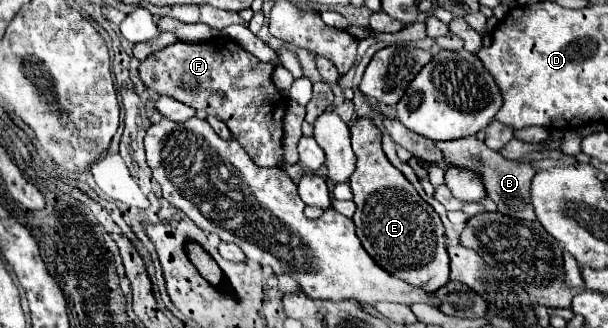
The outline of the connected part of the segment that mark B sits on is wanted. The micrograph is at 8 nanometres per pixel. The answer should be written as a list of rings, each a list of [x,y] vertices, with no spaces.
[[[476,136],[438,142],[438,148],[442,150],[442,156],[444,156],[444,160],[442,160],[444,168],[456,166],[456,168],[464,168],[464,170],[470,170],[476,176],[480,176],[488,196],[496,202],[498,212],[504,212],[504,214],[520,218],[520,220],[536,220],[534,210],[532,210],[532,202],[530,202],[530,182],[532,182],[532,178],[536,174],[532,164],[504,158],[500,152],[490,150]]]

